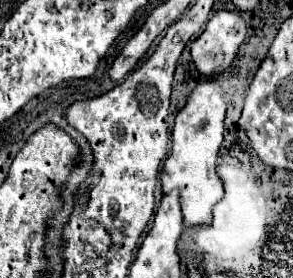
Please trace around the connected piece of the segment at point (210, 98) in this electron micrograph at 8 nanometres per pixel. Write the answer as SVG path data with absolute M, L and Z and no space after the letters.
M210 77L208 81L198 83L196 89L190 93L186 107L176 115L172 129L172 151L164 161L164 169L162 169L162 191L164 193L172 189L180 191L186 227L210 223L212 207L224 195L222 181L214 171L216 157L222 145L224 115L226 115L226 101L218 77Z

